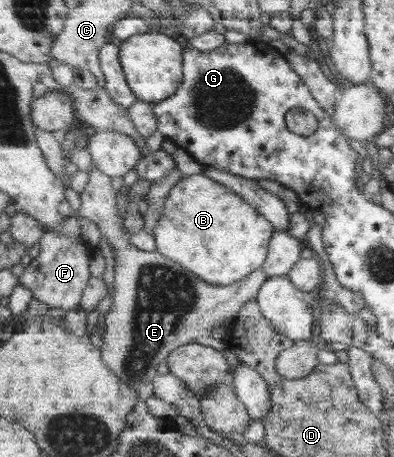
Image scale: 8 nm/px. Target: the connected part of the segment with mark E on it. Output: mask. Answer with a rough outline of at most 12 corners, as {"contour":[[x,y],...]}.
{"contour":[[96,168],[77,219],[116,259],[99,340],[113,374],[153,382],[171,352],[258,298],[262,267],[211,284],[125,231]]}

